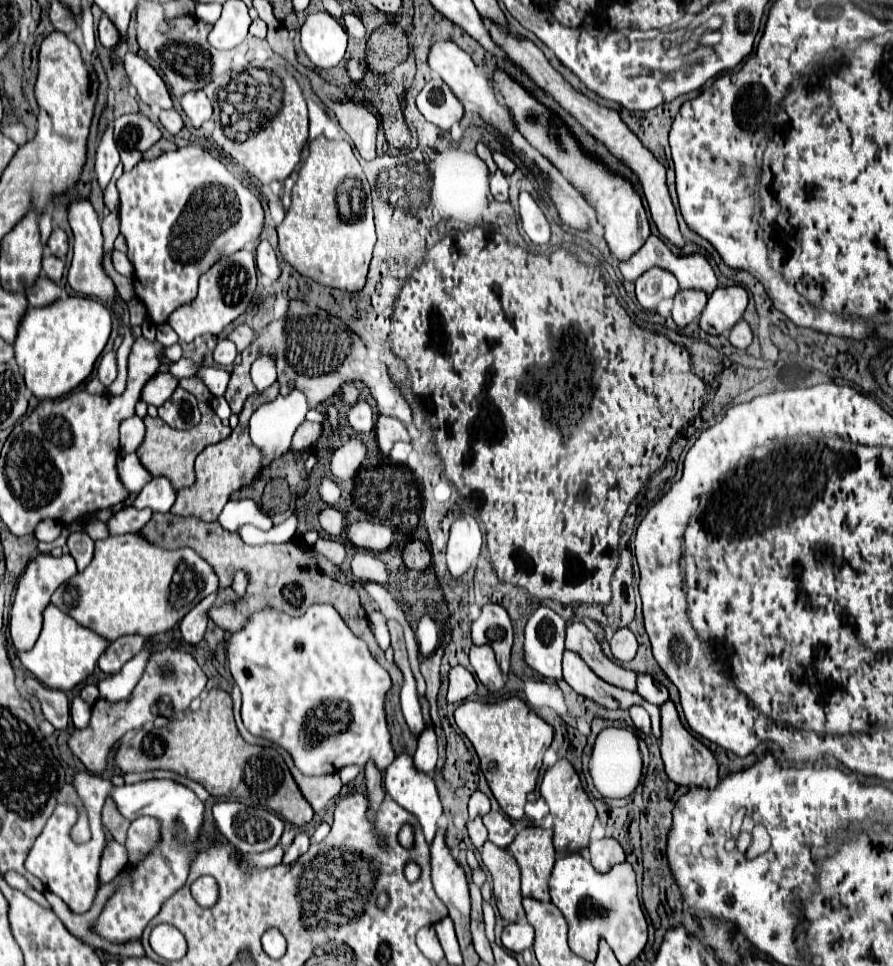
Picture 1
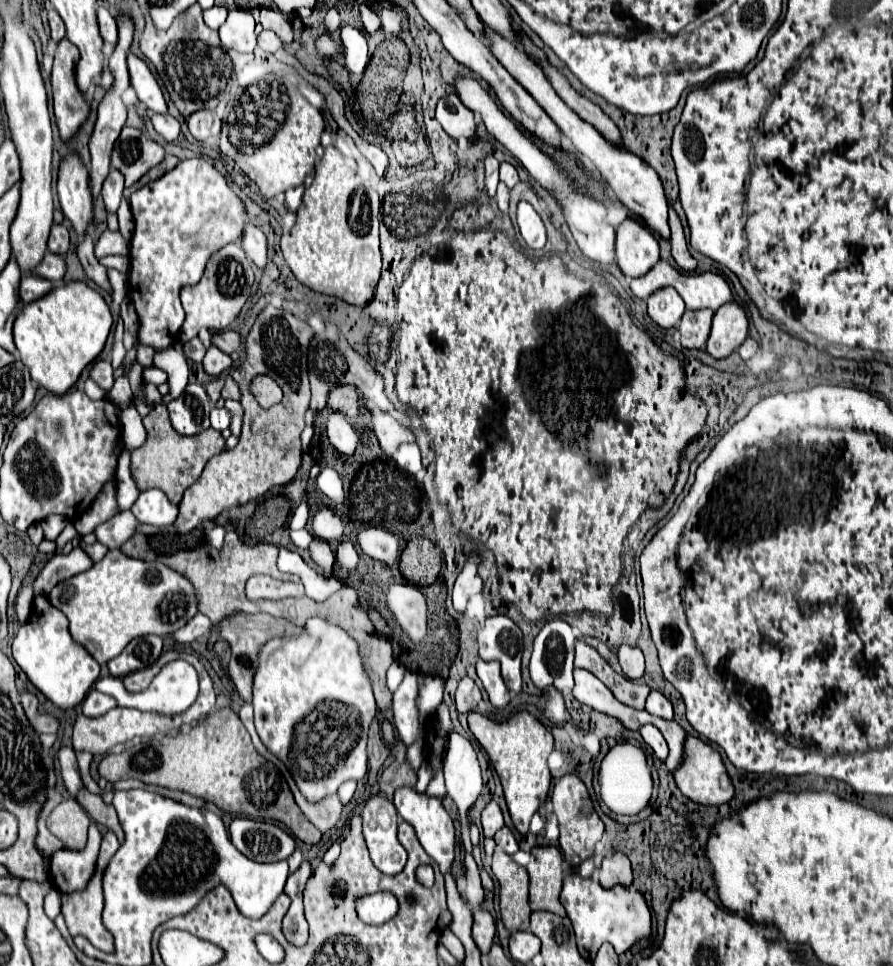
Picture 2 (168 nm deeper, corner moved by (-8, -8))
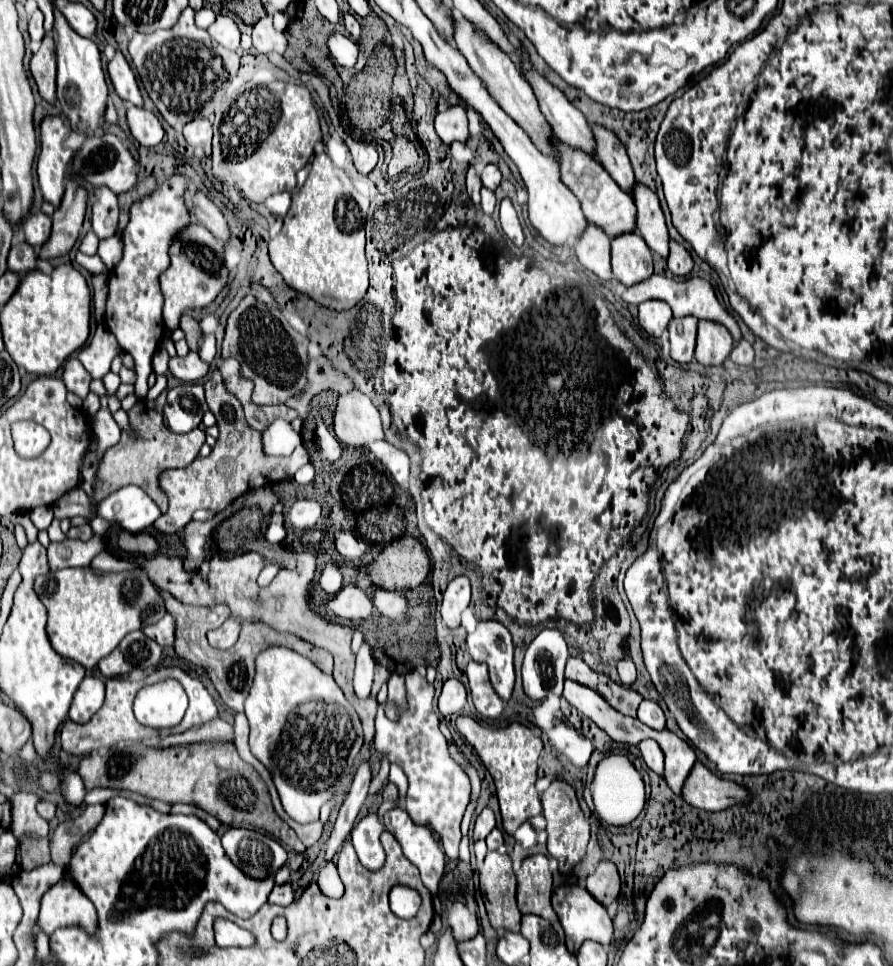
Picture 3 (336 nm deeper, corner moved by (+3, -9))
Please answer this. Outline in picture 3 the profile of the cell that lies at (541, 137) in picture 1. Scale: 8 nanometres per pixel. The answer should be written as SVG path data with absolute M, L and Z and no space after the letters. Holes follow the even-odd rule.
M622 234L612 240L612 272L624 286L634 286L654 274L652 252L640 234Z

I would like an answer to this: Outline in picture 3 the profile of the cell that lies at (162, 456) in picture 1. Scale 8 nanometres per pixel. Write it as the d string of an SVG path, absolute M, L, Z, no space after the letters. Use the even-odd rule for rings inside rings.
M164 392L154 400L138 400L130 410L130 422L140 432L140 438L122 438L116 446L108 448L98 464L96 472L96 486L94 486L94 500L102 500L102 496L108 496L110 492L116 492L122 486L136 484L142 490L148 492L148 496L158 504L160 512L164 514L168 510L166 494L158 486L158 476L162 470L168 468L184 468L188 466L196 456L200 446L204 444L204 432L202 430L190 430L186 434L174 434L168 432L168 428L162 422L162 408L164 408Z

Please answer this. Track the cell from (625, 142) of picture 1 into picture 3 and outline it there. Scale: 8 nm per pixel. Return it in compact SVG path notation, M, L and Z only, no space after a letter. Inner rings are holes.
M670 242L670 256L668 256L668 268L674 276L688 276L694 268L694 260L688 254L688 250L678 244L678 242Z

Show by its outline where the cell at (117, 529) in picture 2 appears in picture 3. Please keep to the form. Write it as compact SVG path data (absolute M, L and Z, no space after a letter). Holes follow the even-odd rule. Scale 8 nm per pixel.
M88 524L84 526L72 526L68 532L66 532L66 538L80 538L80 540L90 540L92 536L92 530Z

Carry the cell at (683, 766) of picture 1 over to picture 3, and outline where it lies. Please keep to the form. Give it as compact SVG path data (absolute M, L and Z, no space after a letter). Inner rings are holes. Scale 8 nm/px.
M696 762L684 784L682 798L694 808L720 812L734 804L748 804L752 796L744 786L730 780L720 780L702 762Z

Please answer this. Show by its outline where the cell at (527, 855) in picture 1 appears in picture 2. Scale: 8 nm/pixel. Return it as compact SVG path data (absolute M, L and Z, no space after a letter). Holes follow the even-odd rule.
M553 845L533 847L531 861L527 865L527 873L531 877L529 887L529 905L533 911L551 911L555 915L565 917L565 909L559 903L561 881L564 879L561 871L561 851Z

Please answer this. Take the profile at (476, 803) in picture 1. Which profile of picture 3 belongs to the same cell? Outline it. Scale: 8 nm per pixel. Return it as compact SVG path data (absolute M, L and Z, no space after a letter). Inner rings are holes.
M484 808L480 814L478 814L478 818L476 818L476 824L474 824L474 840L482 840L482 838L486 838L490 832L492 832L492 828L494 828L494 812L490 810L490 808Z

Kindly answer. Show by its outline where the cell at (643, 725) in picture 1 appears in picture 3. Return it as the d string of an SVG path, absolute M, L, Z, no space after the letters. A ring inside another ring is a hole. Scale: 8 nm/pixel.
M644 740L638 748L642 752L642 758L644 758L646 766L652 772L656 772L658 776L664 776L664 754L662 754L660 746L654 740Z

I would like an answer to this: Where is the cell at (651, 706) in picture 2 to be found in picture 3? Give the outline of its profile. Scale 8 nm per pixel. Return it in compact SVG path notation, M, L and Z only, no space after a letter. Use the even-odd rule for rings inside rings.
M642 700L640 708L638 708L638 720L642 720L644 724L648 724L654 730L666 728L666 716L664 716L662 708L652 700Z

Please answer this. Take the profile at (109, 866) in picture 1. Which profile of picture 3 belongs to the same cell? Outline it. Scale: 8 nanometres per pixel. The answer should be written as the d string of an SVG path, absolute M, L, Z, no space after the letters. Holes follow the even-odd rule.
M68 878L60 880L42 896L40 914L36 920L36 930L46 932L48 936L64 926L78 924L88 932L96 930L96 912L94 904L86 900L76 888L76 884Z

